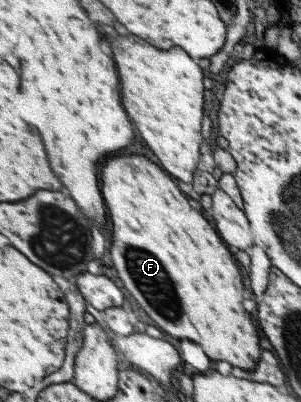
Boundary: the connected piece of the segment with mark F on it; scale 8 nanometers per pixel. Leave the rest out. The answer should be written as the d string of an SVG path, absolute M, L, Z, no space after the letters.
M147 156L111 160L103 170L103 190L115 226L115 244L111 254L119 270L118 276L133 296L137 294L140 306L159 322L165 332L205 346L213 360L227 360L243 370L253 370L261 358L261 348L253 318L243 308L243 272L235 254L209 218L191 204L175 178Z

